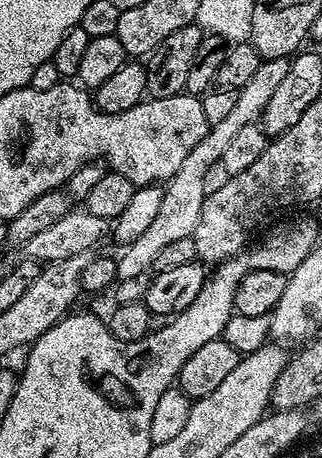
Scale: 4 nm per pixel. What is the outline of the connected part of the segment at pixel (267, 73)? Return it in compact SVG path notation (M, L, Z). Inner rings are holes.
M279 57L273 61L261 60L256 74L246 83L246 86L237 90L238 100L234 103L233 110L221 122L209 126L208 133L203 137L201 143L186 155L185 161L178 167L178 171L169 182L165 184L162 204L158 207L158 214L150 223L148 230L145 230L134 243L125 246L116 262L116 277L119 282L126 279L134 279L135 276L148 273L152 269L154 258L175 240L192 236L195 227L198 225L198 218L202 213L202 203L207 197L205 191L206 171L217 161L220 161L222 154L226 151L231 139L239 132L239 128L253 125L259 122L264 115L265 107L270 103L275 88L282 83L283 76L289 70L289 58Z

